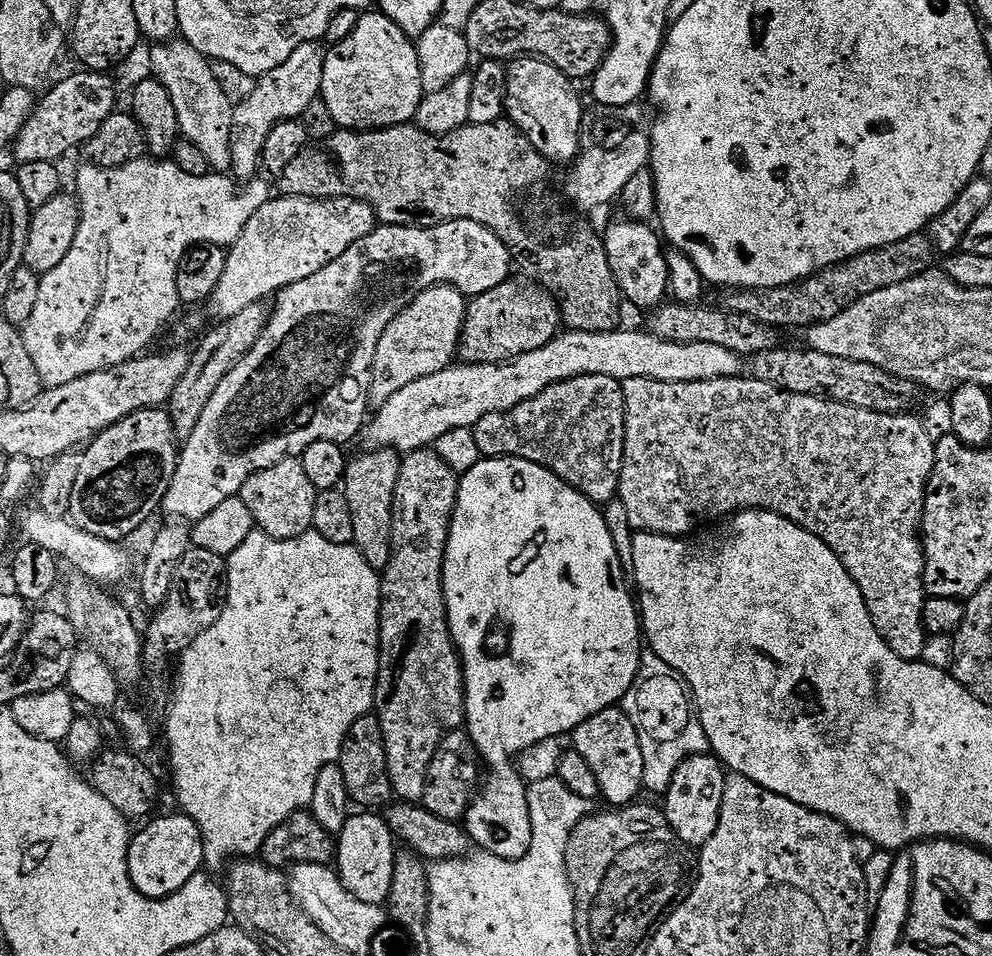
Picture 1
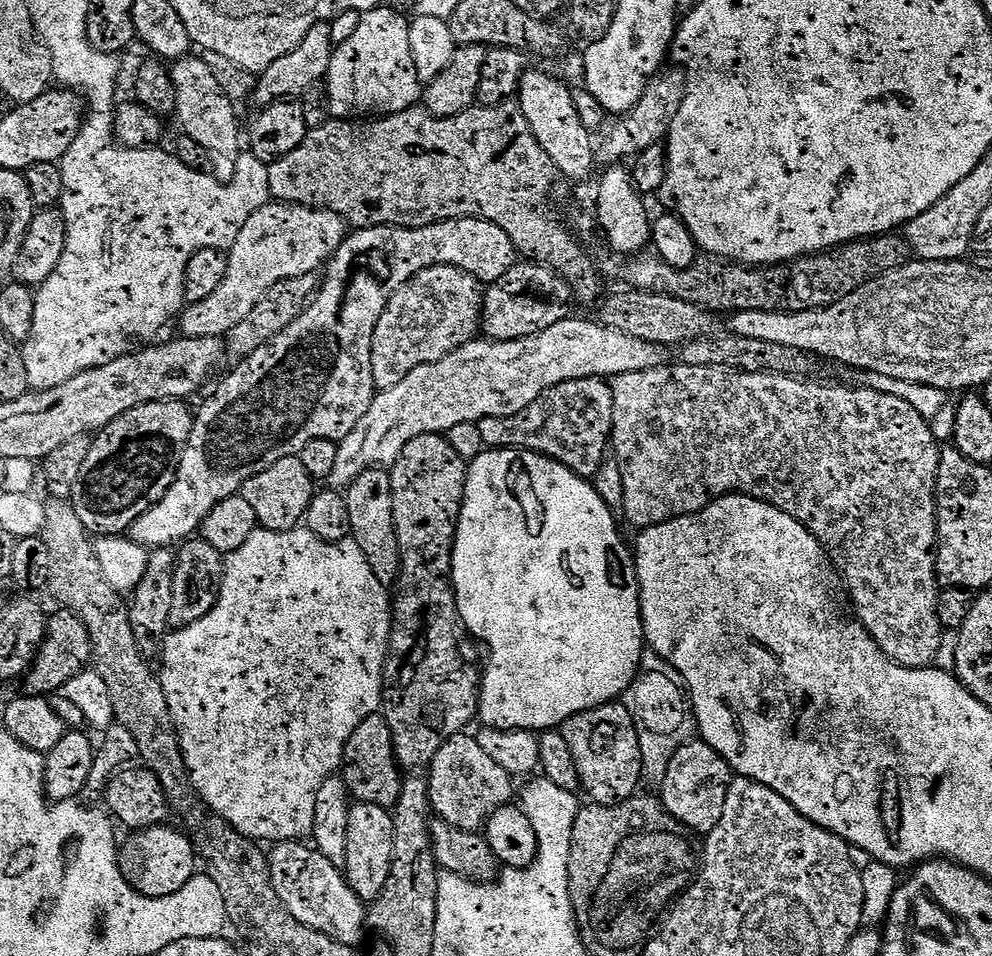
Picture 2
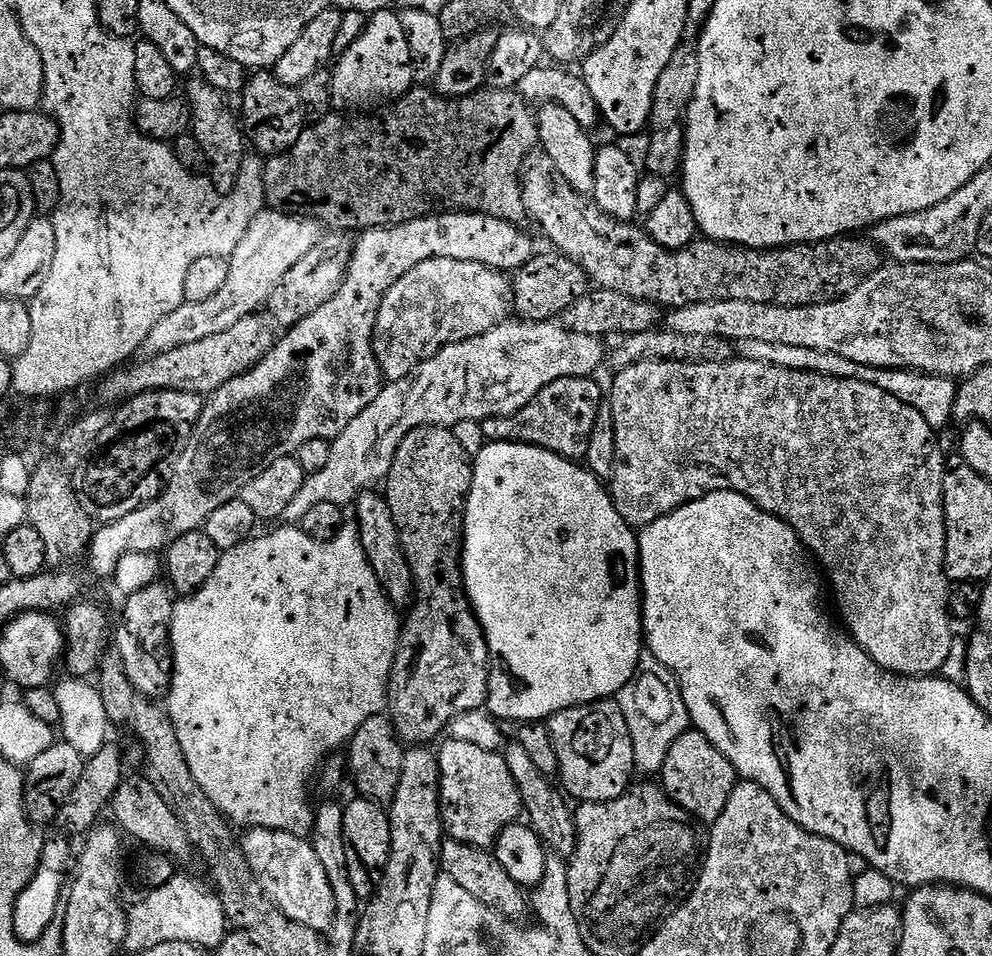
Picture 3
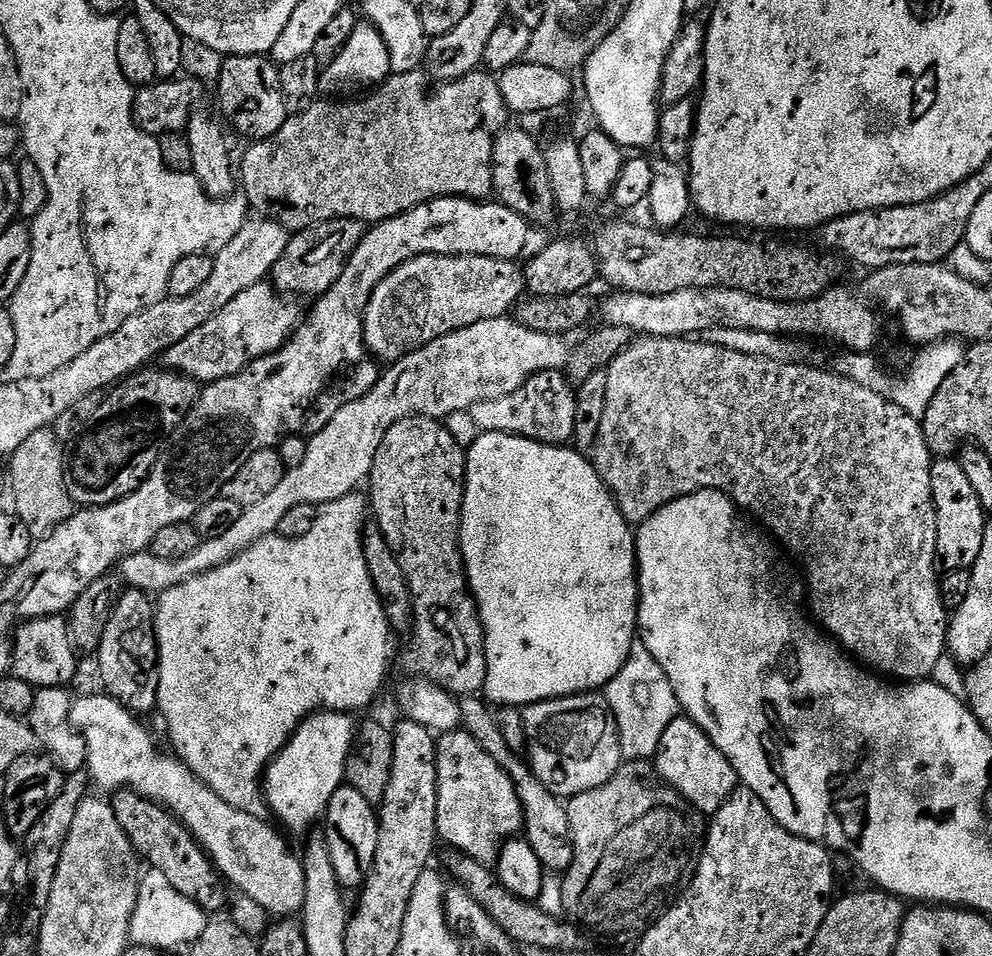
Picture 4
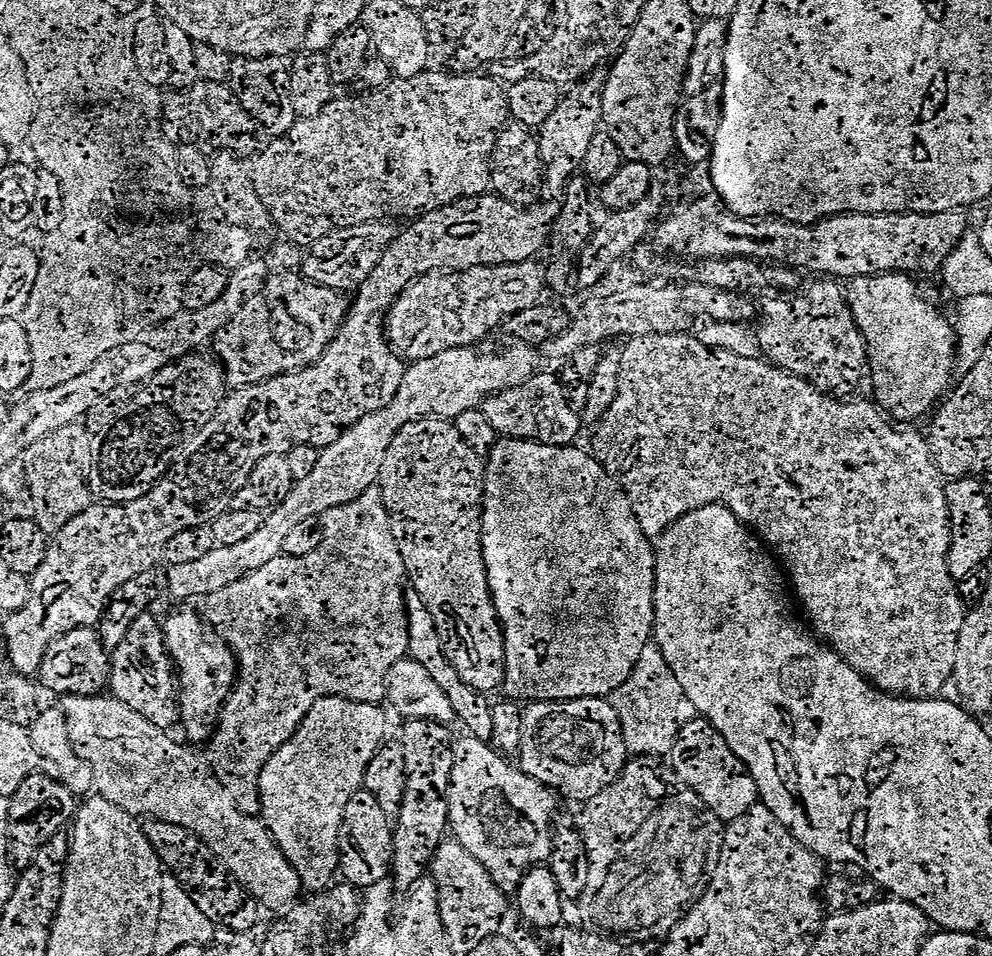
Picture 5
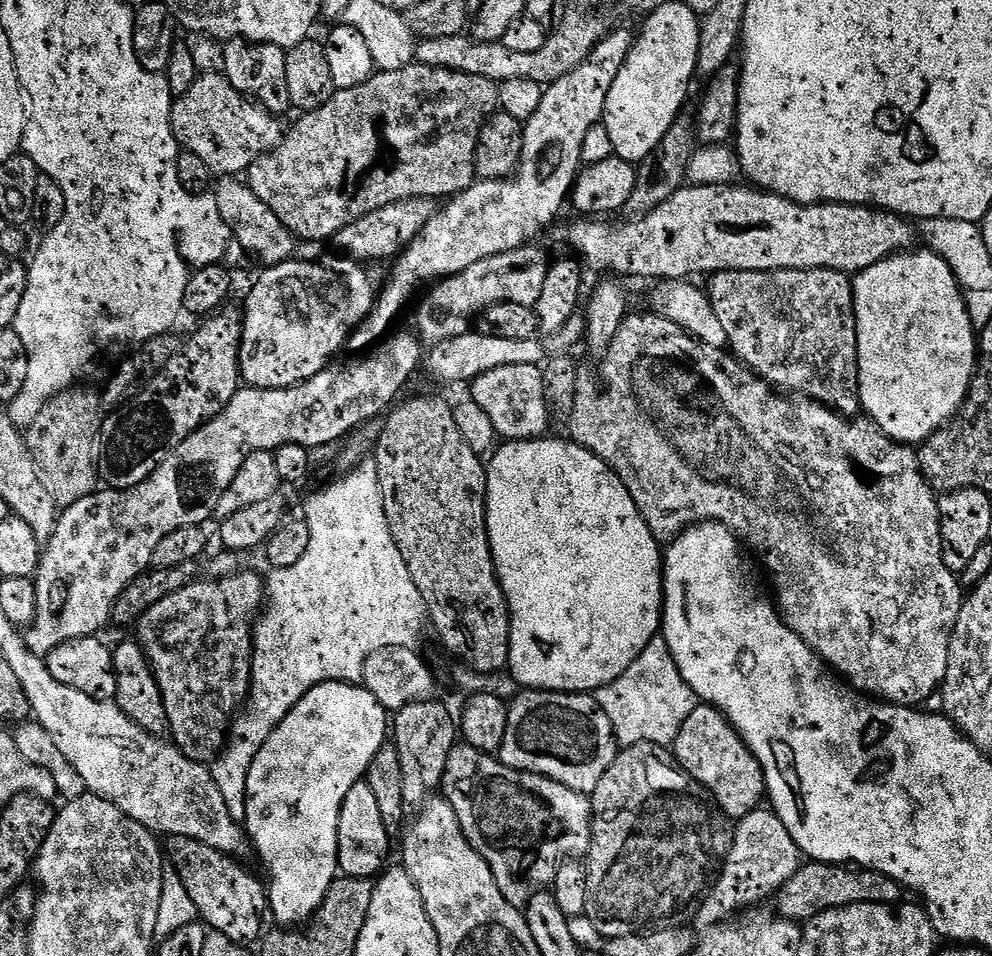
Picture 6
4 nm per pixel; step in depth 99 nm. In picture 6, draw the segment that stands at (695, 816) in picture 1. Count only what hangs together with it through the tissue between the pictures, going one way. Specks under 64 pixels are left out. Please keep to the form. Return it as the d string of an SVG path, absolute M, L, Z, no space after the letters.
M703 702L697 703L690 718L686 718L686 722L682 722L682 730L678 730L678 738L671 744L670 751L680 771L689 776L699 787L701 784L716 799L715 807L717 809L720 807L729 816L729 821L741 820L746 814L761 807L766 796L762 766L744 744L744 739L732 729L732 723L712 705Z

